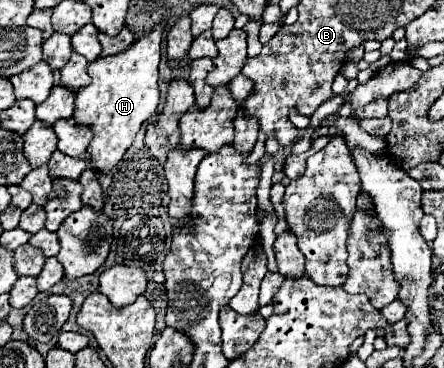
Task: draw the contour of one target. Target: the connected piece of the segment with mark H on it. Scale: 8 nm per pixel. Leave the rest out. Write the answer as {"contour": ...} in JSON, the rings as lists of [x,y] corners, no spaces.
{"contour":[[[166,20],[158,22],[140,40],[132,42],[124,52],[96,58],[88,64],[90,84],[76,92],[74,122],[88,124],[94,138],[88,146],[92,166],[100,172],[110,172],[130,148],[140,126],[156,114],[160,90],[158,90],[158,64],[160,64],[160,42]]]}

